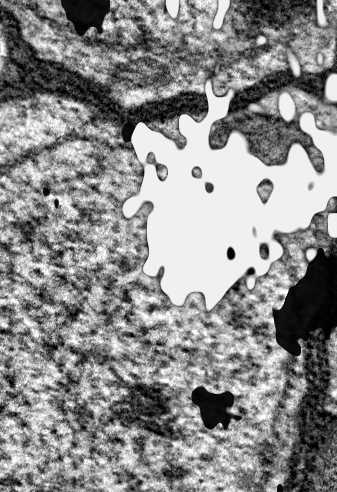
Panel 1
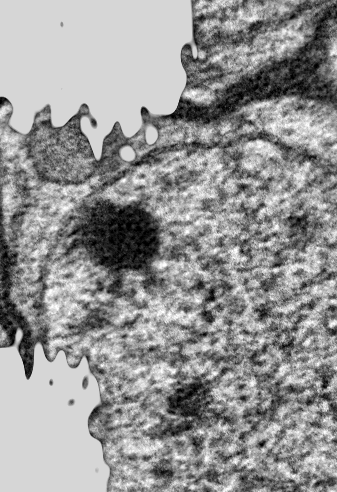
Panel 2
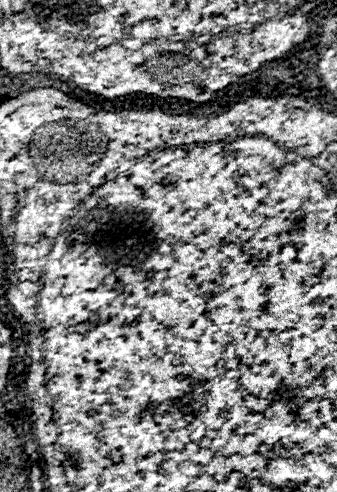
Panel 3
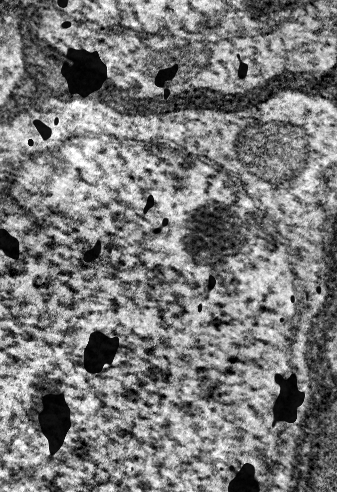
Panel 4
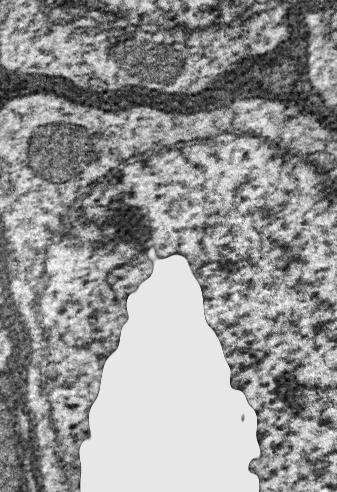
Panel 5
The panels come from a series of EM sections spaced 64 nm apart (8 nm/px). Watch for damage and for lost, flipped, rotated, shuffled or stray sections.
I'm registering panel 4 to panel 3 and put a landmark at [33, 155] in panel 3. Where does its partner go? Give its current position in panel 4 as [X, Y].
[303, 155]

